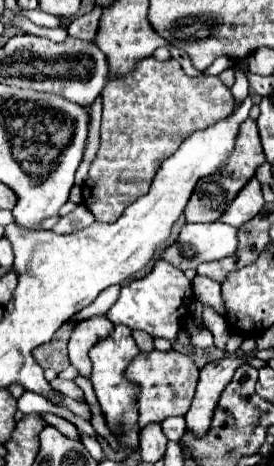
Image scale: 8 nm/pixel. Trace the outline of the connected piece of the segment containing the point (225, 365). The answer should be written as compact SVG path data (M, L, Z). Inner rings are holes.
M241 354L237 358L225 356L221 360L209 362L201 370L193 404L191 404L189 412L185 414L187 432L193 432L193 436L205 436L205 432L209 432L209 424L211 424L211 418L217 408L221 392L231 382L237 366L243 364L247 358L249 358L247 354Z

